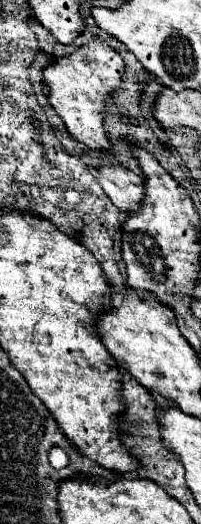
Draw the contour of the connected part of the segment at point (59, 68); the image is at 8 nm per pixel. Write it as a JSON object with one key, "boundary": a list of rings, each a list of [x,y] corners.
{"boundary":[[[94,38],[90,44],[80,46],[74,54],[66,54],[60,58],[52,58],[52,62],[42,70],[44,82],[50,88],[48,102],[56,110],[56,114],[64,120],[68,132],[84,142],[88,148],[104,150],[110,148],[108,132],[102,126],[104,98],[120,84],[124,72],[122,56],[104,40]]]}

